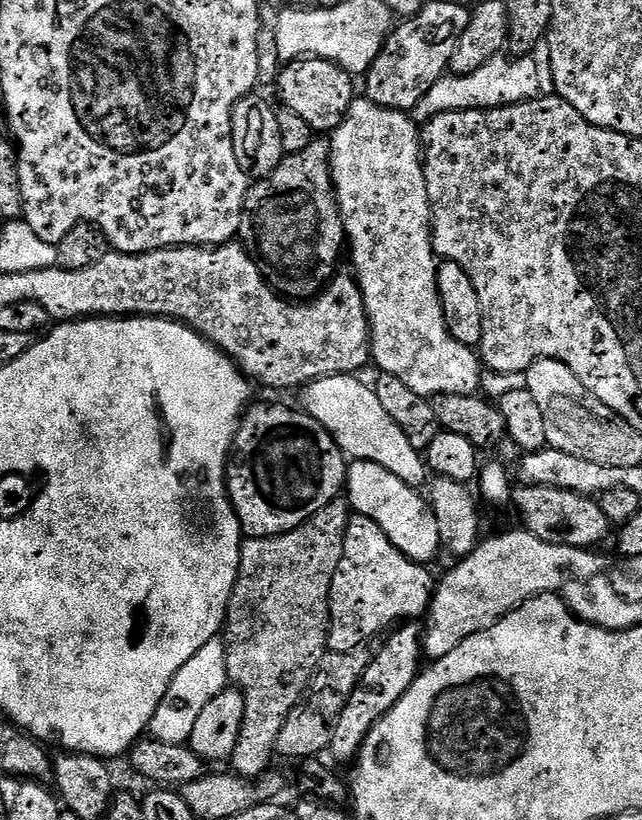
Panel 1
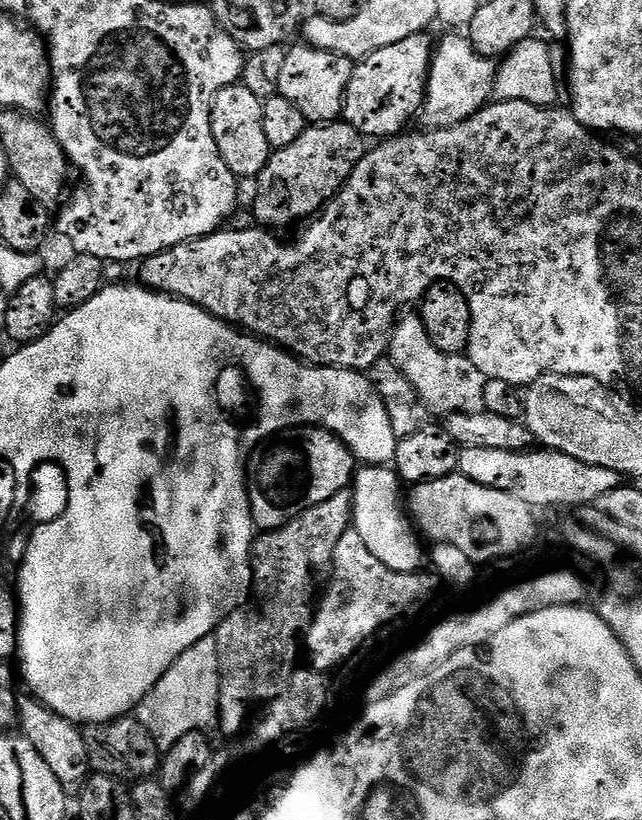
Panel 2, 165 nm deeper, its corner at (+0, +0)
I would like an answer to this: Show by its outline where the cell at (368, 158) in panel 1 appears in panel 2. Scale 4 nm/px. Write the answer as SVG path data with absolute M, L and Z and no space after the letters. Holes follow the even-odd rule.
M404 314L397 319L396 327L392 330L392 340L388 343L387 355L402 370L406 382L414 388L422 398L422 402L433 413L441 412L444 418L452 418L457 414L473 416L484 411L484 376L474 366L474 362L464 354L447 356L434 346L426 326L419 315Z

